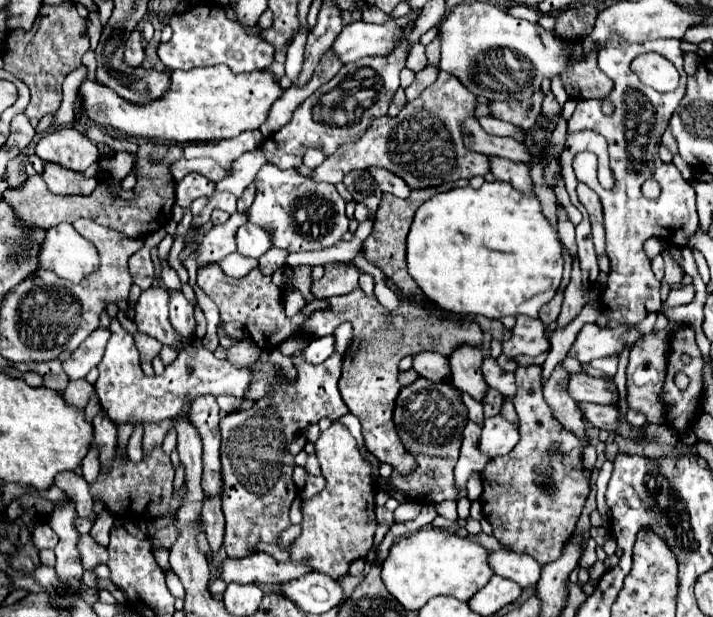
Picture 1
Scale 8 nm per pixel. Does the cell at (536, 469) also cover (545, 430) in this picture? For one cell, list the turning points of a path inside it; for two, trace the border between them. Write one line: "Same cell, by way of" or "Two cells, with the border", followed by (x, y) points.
Same cell, by way of (541, 452)

